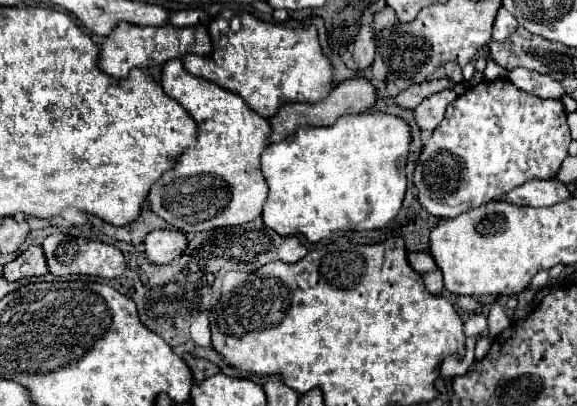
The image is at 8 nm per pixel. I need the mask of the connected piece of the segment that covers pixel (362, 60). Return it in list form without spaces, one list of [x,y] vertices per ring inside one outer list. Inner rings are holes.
[[[364,26],[354,42],[354,62],[358,66],[358,70],[368,68],[374,62],[376,56],[376,44],[374,44],[374,28],[372,26]]]

